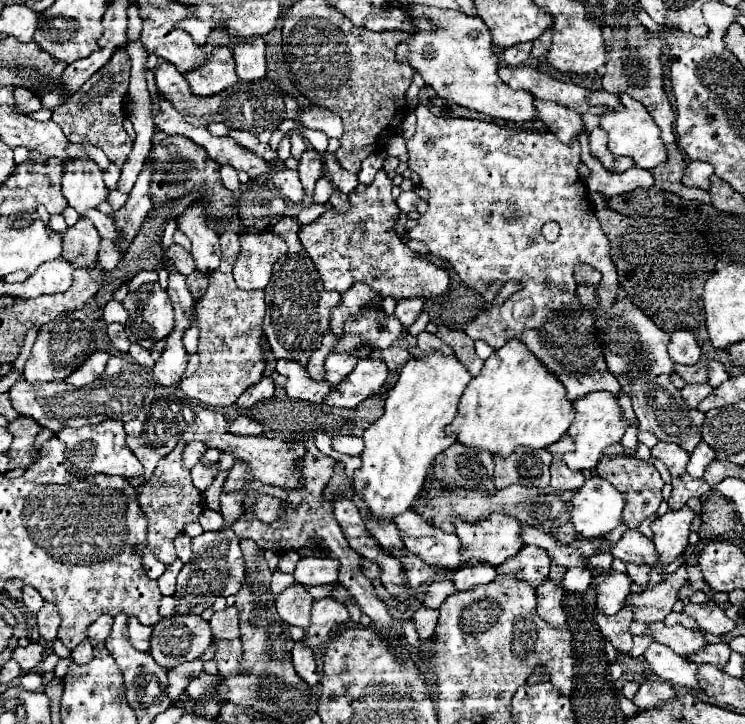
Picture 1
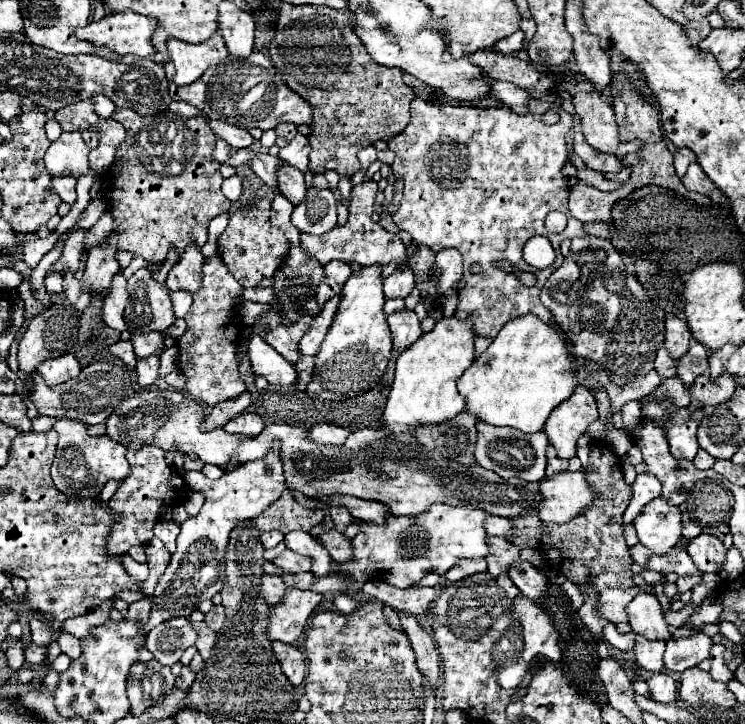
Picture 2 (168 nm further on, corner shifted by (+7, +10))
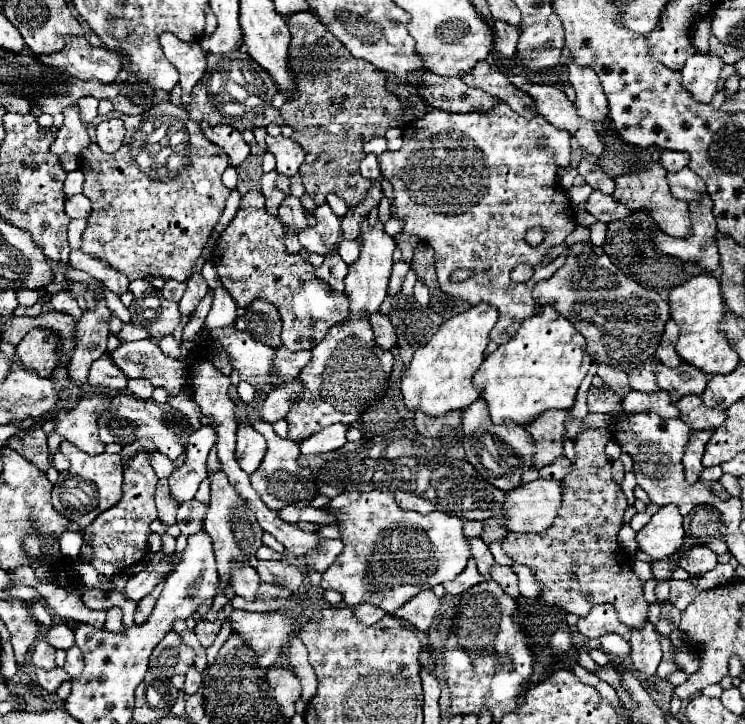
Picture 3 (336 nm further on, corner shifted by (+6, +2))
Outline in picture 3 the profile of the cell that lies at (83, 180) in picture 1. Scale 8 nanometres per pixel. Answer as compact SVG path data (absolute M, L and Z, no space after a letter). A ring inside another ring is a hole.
M78 106L64 108L64 124L56 132L50 152L58 154L58 156L62 156L62 154L78 156L86 148L86 144L90 144L90 140L88 140L88 132L86 132L86 122L80 118Z

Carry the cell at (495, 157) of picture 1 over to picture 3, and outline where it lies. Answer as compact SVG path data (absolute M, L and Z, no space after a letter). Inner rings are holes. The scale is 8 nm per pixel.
M504 102L496 104L496 106L490 108L488 112L478 112L478 110L474 110L474 112L466 112L466 114L462 114L462 112L460 112L460 114L452 114L452 112L444 112L444 110L430 110L424 118L406 124L406 126L404 126L404 146L402 146L400 150L396 150L396 152L390 152L390 150L382 152L382 154L378 156L378 162L380 162L382 176L384 176L384 178L392 178L392 188L394 188L394 196L396 196L394 210L396 210L396 216L400 216L400 218L404 220L404 232L406 232L406 234L414 234L414 236L418 236L420 240L428 242L428 244L434 248L434 252L436 252L436 264L434 264L434 266L436 266L436 274L438 274L440 288L442 288L446 294L452 294L452 296L456 296L456 298L460 298L460 300L470 302L472 306L478 304L478 302L490 302L490 304L494 304L494 306L500 310L500 318L498 318L496 326L494 326L492 332L490 332L490 340L496 342L496 344L508 342L508 340L518 332L518 328L522 326L522 322L524 322L526 318L530 318L530 316L536 314L536 304L534 304L534 300L532 300L532 288L534 288L534 284L540 282L540 280L550 278L550 276L564 264L564 260L566 260L566 254L562 254L562 256L556 258L552 264L542 266L542 258L544 258L546 250L552 248L552 246L564 244L566 238L568 238L568 236L574 232L574 228L576 228L576 218L574 218L572 202L568 200L568 194L560 188L560 184L558 184L558 180L556 180L556 170L558 170L562 164L570 164L570 134L568 134L566 130L554 128L554 126L552 126L550 122L546 122L542 116L534 116L532 120L528 120L528 118L516 114L516 112L514 112L510 106L506 106ZM540 138L548 138L548 146L542 146L542 144L540 144ZM530 226L542 226L544 232L546 232L544 242L542 242L538 248L528 246L526 240L524 240L524 234L526 234L526 230L528 230ZM522 262L534 264L534 276L532 276L528 282L518 284L518 282L512 282L512 280L510 280L510 272L512 272L512 268L514 268L516 264L522 264ZM458 268L462 268L462 270L472 270L474 274L472 274L470 278L462 280L462 282L450 282L450 274L452 274L454 270L458 270Z

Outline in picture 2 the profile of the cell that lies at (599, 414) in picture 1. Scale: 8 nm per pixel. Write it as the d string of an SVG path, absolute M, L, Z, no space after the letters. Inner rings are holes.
M577 386L569 400L557 406L545 422L545 434L555 446L557 456L563 460L573 458L577 452L577 440L597 418L597 402L591 390Z

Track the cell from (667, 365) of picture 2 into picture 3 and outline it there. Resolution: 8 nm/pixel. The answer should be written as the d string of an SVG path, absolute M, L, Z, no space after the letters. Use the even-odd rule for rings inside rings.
M646 362L642 368L630 370L628 372L630 378L630 388L632 390L640 390L640 392L654 392L660 390L654 378L654 362Z

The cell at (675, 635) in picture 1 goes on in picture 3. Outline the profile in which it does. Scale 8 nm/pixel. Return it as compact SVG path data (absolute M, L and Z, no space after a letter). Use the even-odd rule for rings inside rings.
M606 428L584 430L574 436L576 458L572 470L562 480L562 504L558 506L554 524L538 534L508 532L500 546L514 562L532 570L542 588L538 600L544 604L578 616L590 612L592 606L612 604L622 624L642 628L642 624L648 622L648 602L642 594L642 580L632 572L630 560L620 560L620 554L616 555L620 549L616 536L628 504L622 488L612 480L612 462L605 454L611 436Z

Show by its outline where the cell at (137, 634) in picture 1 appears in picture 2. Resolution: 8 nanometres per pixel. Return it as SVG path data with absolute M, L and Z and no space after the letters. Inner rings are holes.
M149 598L133 602L133 604L129 604L129 612L127 612L125 620L133 620L137 624L143 624L145 620L149 620L149 610L151 610L151 600Z

